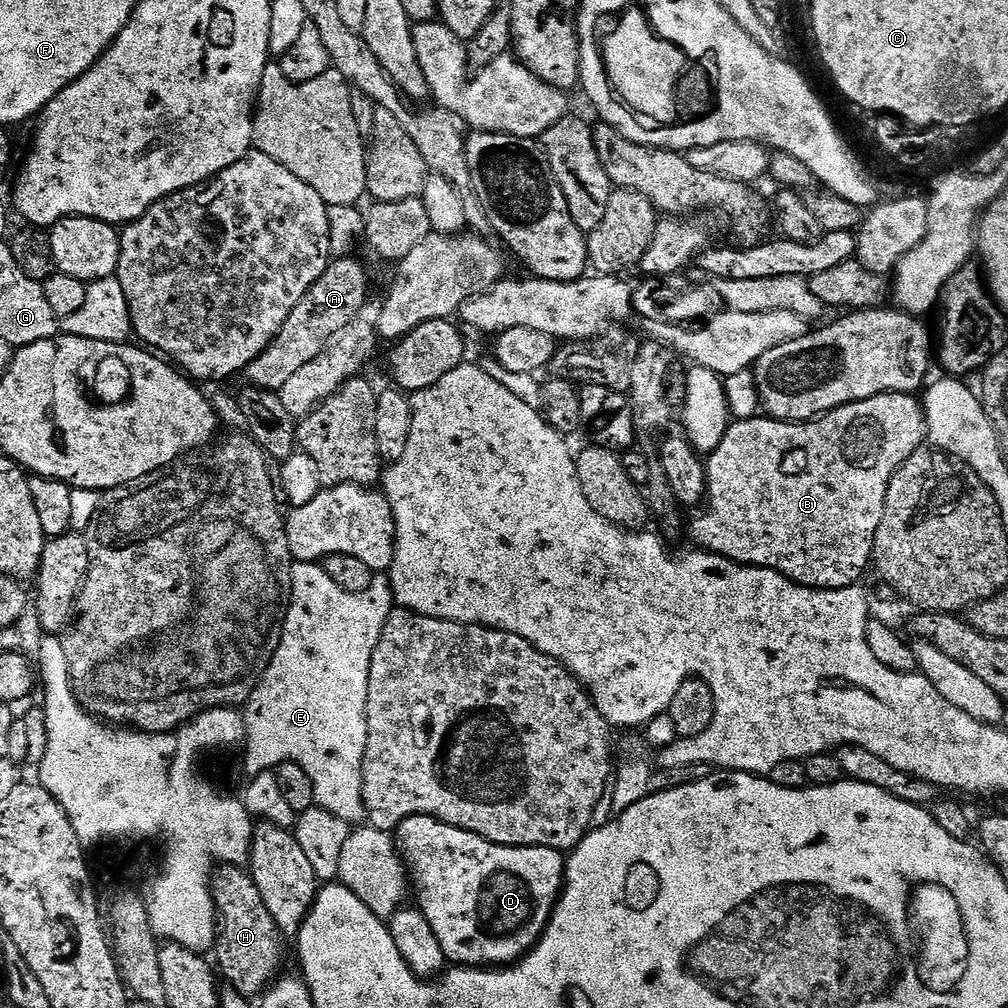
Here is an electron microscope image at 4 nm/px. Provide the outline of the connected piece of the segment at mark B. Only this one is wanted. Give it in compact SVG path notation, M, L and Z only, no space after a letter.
M883 392L874 398L856 400L832 412L807 422L789 422L774 420L764 414L757 414L748 420L733 419L729 423L722 442L710 453L706 460L708 474L708 509L692 524L692 540L697 549L712 552L715 556L724 556L735 564L748 564L752 568L769 568L782 574L787 580L801 584L803 588L851 588L859 585L860 575L870 568L872 547L878 530L878 522L882 522L886 490L890 486L890 478L896 470L903 466L906 458L921 451L926 440L924 423L924 406L915 395L907 392Z

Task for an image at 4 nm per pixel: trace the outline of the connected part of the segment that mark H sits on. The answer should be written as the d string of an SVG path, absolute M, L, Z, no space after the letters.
M234 864L217 867L212 877L212 897L218 921L215 967L238 994L259 997L281 975L285 937L281 936L270 910L266 910L266 902L262 902L262 894L258 886L254 886L251 871Z

